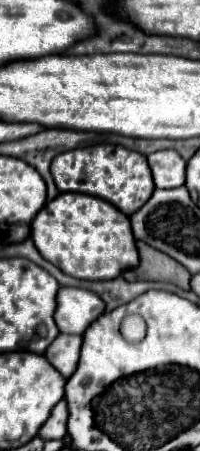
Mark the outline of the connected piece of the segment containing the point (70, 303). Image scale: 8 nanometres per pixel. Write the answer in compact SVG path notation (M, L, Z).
M60 287L56 303L58 307L54 313L54 321L60 333L82 335L88 325L104 313L104 301L88 289Z

